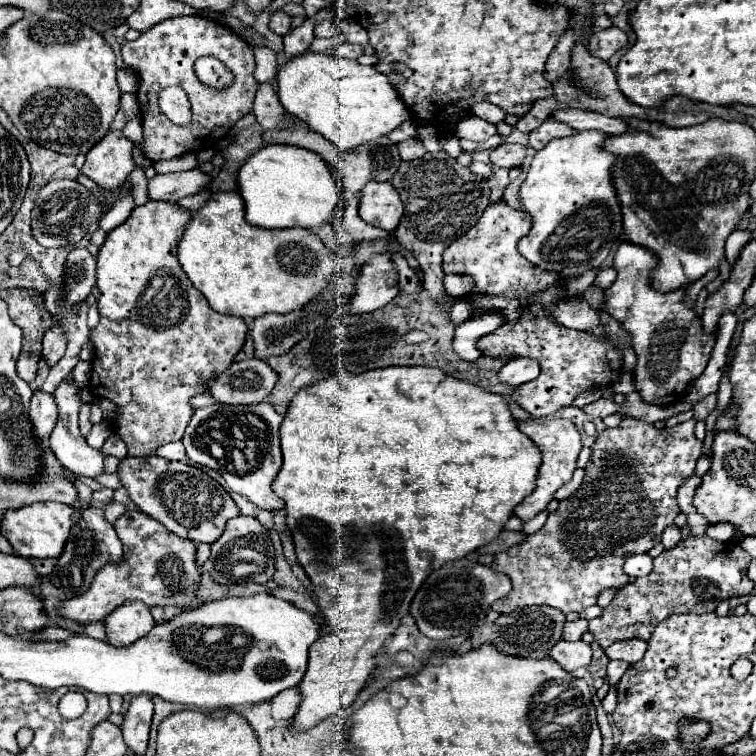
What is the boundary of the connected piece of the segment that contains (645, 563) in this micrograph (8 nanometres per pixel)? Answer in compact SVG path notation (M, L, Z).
M638 554L638 556L628 556L624 562L624 572L632 578L640 578L650 574L652 568L652 558L648 554Z

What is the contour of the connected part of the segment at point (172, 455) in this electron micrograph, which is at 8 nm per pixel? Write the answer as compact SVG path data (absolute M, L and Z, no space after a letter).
M172 442L172 444L166 444L162 448L158 448L158 452L154 452L162 458L168 458L168 460L186 460L186 452L184 452L184 444L182 442Z

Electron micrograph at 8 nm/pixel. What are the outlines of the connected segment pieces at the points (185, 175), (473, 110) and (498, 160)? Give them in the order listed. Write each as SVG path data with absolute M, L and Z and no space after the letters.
M200 168L172 174L156 174L152 180L148 180L148 196L150 200L178 202L180 198L206 190L210 184L212 176L204 174Z
M486 100L474 102L474 104L470 106L470 114L478 116L478 118L482 118L482 120L486 120L486 122L492 122L492 124L504 120L504 116L506 116L504 110L498 110L498 106L494 106L494 104L486 102Z
M502 144L494 150L490 150L490 160L494 166L504 166L504 168L514 168L520 166L526 156L526 148L520 144Z

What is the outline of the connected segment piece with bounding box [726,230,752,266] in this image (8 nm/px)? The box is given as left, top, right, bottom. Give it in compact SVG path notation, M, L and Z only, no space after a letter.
M736 230L728 236L728 242L726 242L726 258L730 262L730 266L734 264L734 260L738 258L740 250L744 248L744 244L752 238L752 232L750 230Z

